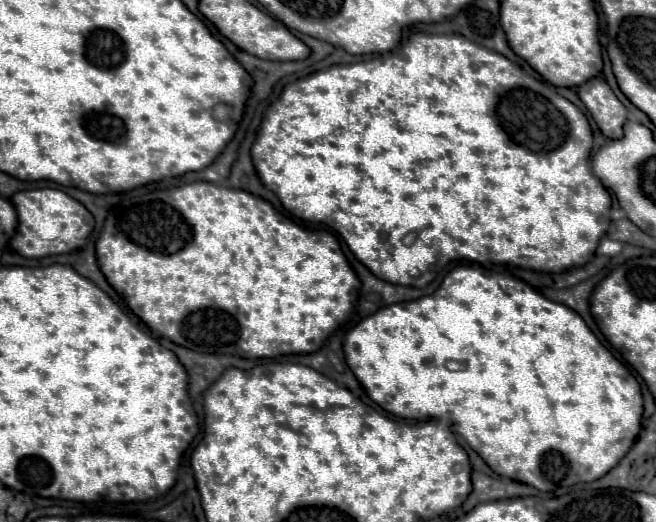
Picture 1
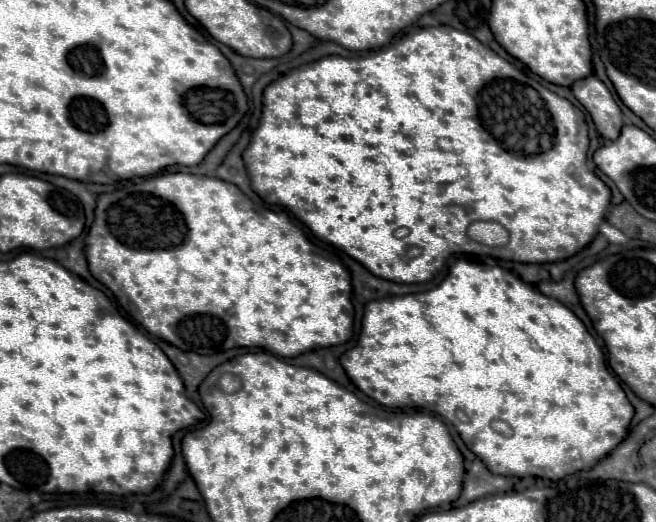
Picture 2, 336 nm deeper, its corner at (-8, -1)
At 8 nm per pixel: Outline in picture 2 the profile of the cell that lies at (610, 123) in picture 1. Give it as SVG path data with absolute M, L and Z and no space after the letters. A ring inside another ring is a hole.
M592 74L582 80L576 80L572 84L572 92L578 102L590 112L598 132L604 138L616 140L622 130L622 112L604 82Z

